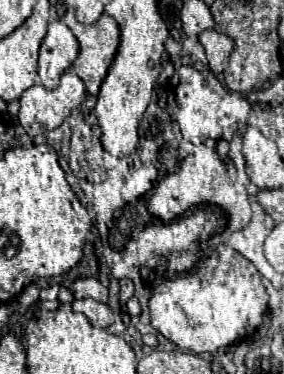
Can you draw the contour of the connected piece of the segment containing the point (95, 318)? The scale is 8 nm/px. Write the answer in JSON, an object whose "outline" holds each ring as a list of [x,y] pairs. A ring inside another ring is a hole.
{"outline":[[[76,299],[72,303],[72,309],[76,313],[84,313],[88,317],[88,321],[94,325],[94,327],[108,327],[112,325],[112,311],[108,309],[108,305],[100,303],[100,301],[94,301],[94,299]]]}

